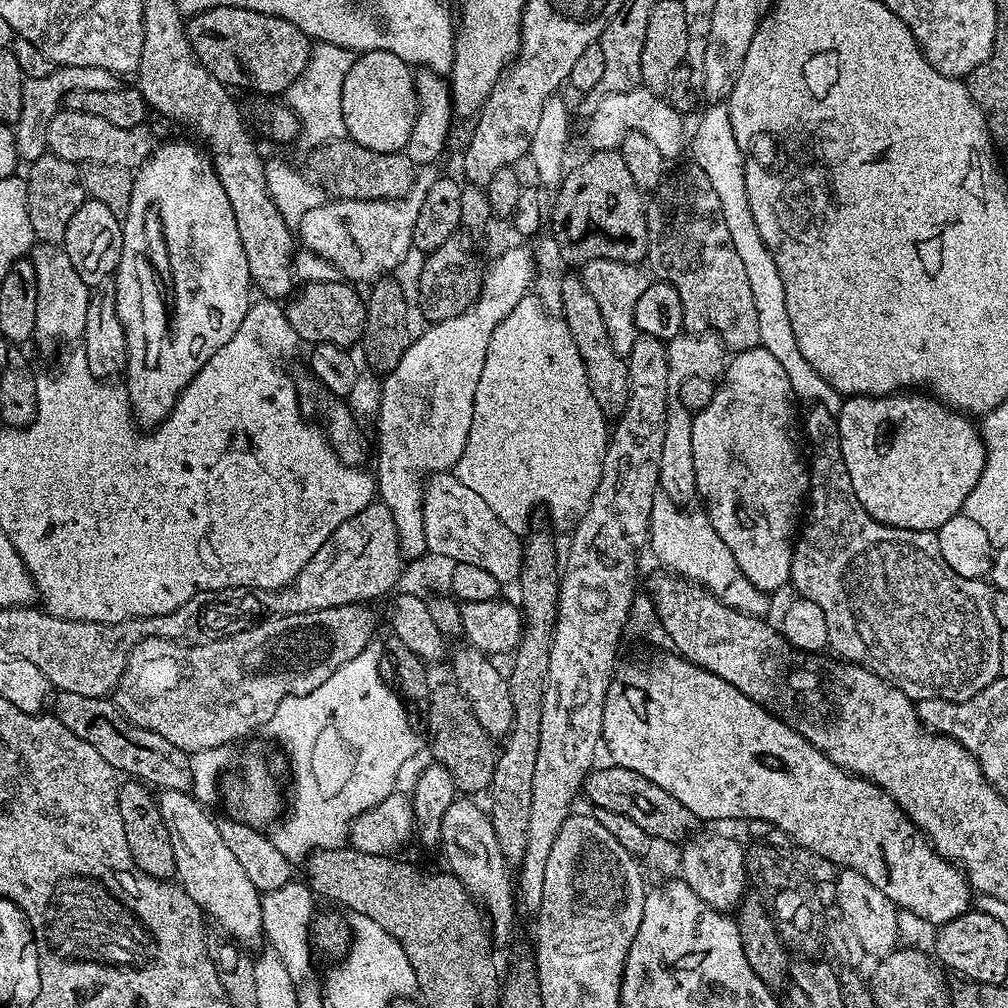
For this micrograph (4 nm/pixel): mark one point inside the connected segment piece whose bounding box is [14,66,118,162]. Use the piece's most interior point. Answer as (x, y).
(41, 97)

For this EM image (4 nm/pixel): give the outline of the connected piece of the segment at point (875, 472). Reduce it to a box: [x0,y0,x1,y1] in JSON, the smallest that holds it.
[838,394,984,534]

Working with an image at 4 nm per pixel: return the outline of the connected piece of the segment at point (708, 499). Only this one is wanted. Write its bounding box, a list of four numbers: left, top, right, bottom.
[692,346,808,592]

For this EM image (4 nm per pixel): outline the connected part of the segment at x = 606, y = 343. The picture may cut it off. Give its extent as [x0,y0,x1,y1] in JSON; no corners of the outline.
[560,274,628,418]

